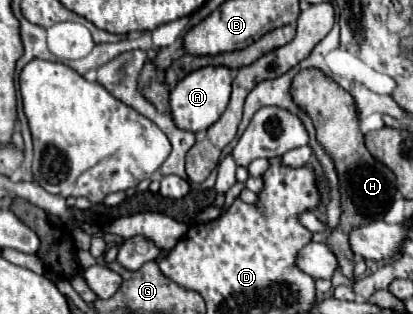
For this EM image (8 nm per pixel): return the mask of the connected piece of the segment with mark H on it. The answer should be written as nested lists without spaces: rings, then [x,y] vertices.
[[[309,68],[309,70],[297,72],[297,76],[291,80],[289,94],[293,102],[309,114],[315,126],[317,142],[321,144],[325,154],[335,164],[339,184],[341,184],[341,220],[339,220],[339,226],[329,234],[325,244],[329,246],[329,250],[333,250],[333,254],[337,254],[341,272],[351,278],[353,276],[353,260],[351,260],[353,252],[349,250],[347,236],[355,226],[381,220],[385,216],[385,210],[389,210],[393,196],[395,196],[395,178],[365,148],[363,134],[359,128],[359,120],[357,120],[355,102],[349,96],[349,92],[345,92],[339,84],[329,80],[321,70]]]

